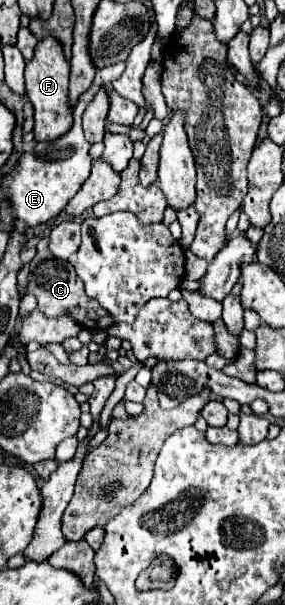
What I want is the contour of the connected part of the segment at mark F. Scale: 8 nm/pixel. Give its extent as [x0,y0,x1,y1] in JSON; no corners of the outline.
[25,37,73,143]

